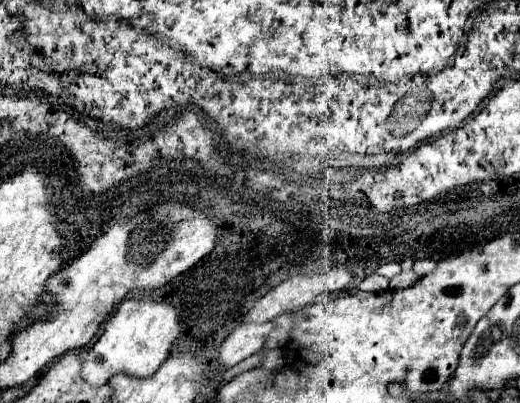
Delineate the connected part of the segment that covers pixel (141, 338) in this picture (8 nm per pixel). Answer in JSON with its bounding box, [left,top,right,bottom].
[82,299,180,387]

